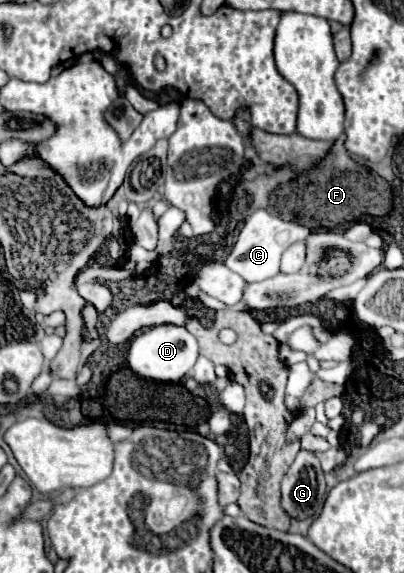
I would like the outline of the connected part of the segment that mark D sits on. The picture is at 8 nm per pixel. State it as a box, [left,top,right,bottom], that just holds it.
[126,325,198,383]

